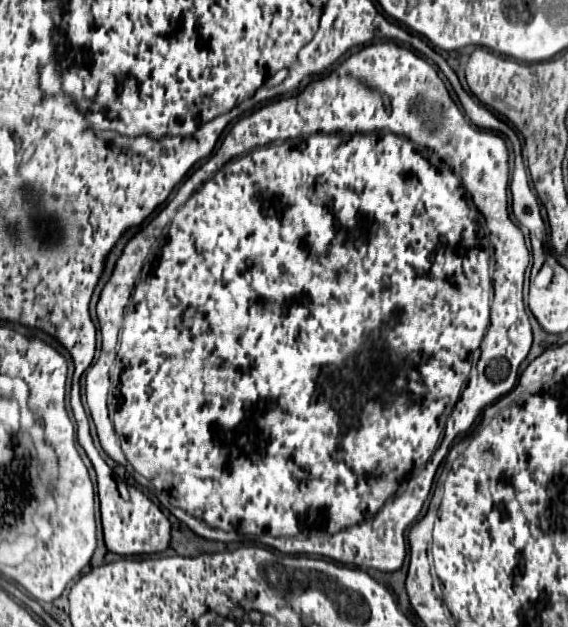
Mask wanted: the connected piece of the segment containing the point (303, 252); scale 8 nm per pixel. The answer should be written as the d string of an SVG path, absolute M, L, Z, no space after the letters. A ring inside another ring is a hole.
M379 41L363 47L361 51L357 51L349 59L345 59L339 67L335 67L329 75L311 81L297 95L283 97L283 99L279 99L279 101L275 101L271 105L265 105L265 107L253 111L249 117L243 117L241 121L237 121L231 127L231 131L223 139L219 151L205 165L201 165L191 177L185 179L185 183L179 187L179 191L173 197L173 201L169 201L163 207L163 211L157 215L159 217L159 229L155 229L153 233L155 233L155 237L159 235L159 249L157 249L157 239L155 239L155 245L151 245L150 240L143 241L145 237L147 239L153 239L151 237L153 233L147 233L145 227L141 227L141 231L135 235L135 237L139 237L139 240L133 241L133 239L129 239L129 243L125 245L121 257L115 263L113 275L109 277L107 285L101 291L101 299L97 303L97 321L99 321L99 329L101 329L101 335L103 335L103 345L101 345L101 355L99 355L97 363L93 367L89 367L89 371L87 371L85 387L87 387L87 405L89 405L89 411L91 411L91 417L93 417L93 423L95 423L95 429L97 429L97 435L99 435L99 441L101 441L103 451L113 461L117 461L119 465L127 467L133 473L133 477L137 479L137 483L141 483L145 489L149 489L159 499L159 503L165 509L169 509L193 533L197 533L197 535L201 535L205 539L225 541L225 543L229 543L229 541L231 543L241 543L247 535L257 535L259 543L263 543L267 547L273 547L273 549L277 549L281 553L293 553L293 555L295 553L307 553L307 555L313 553L313 555L329 557L329 559L333 559L337 563L343 563L343 565L371 567L371 569L379 569L379 571L387 571L387 573L397 571L403 565L405 553L407 553L405 551L407 549L405 547L405 533L411 527L411 523L415 523L415 519L419 517L419 513L423 509L423 503L429 497L429 491L431 491L431 485L433 485L433 477L437 473L437 467L445 459L445 455L447 455L453 439L459 433L465 433L473 425L473 421L477 419L477 415L479 415L479 411L483 407L491 405L493 401L497 401L501 395L509 393L515 387L515 383L517 383L517 369L523 363L523 359L527 357L527 353L531 349L531 343L533 343L531 323L529 323L529 317L525 313L523 298L524 273L527 265L529 265L529 261L531 261L531 255L529 255L529 251L525 247L525 239L523 239L521 229L509 219L509 211L507 211L507 183L509 183L509 153L507 153L505 141L497 133L491 133L491 131L481 129L474 124L471 125L470 120L464 113L461 113L459 107L455 105L455 101L451 99L451 95L449 95L445 83L441 81L441 77L437 75L437 71L427 61L423 61L421 57L417 57L411 49L407 49L407 47L401 45L399 47L393 41ZM429 101L443 105L441 117L437 117L437 123L433 123L433 125L427 123L431 119L425 115L425 111L421 113L421 109L419 109L425 103L429 105ZM481 229L489 229L489 235L491 237L497 235L497 247L493 245L492 259L487 254L487 250L481 248L480 244L475 244L477 243L477 239L479 239L479 235L481 235Z

